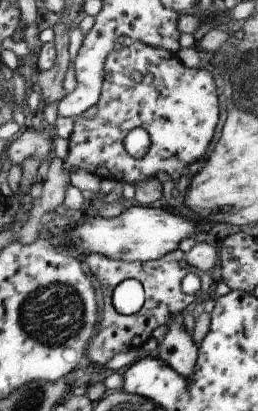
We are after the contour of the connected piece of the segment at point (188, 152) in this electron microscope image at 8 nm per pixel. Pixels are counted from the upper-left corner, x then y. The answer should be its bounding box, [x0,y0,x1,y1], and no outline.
[63,41,220,184]

